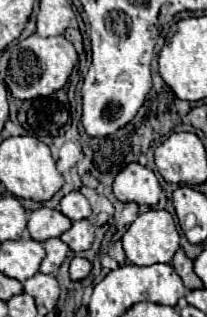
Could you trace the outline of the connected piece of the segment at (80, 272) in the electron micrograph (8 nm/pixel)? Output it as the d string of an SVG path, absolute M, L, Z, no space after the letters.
M73 257L69 273L71 273L73 281L81 281L91 273L91 263L87 259L83 259L83 257Z

